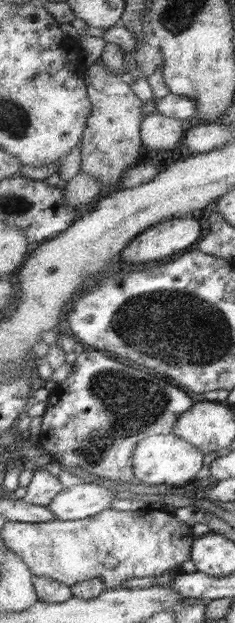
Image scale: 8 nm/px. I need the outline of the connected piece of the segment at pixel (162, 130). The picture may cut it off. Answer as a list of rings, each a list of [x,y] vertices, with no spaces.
[[[157,111],[145,115],[142,121],[142,140],[149,150],[173,149],[186,137],[186,132],[183,120],[167,117]]]

